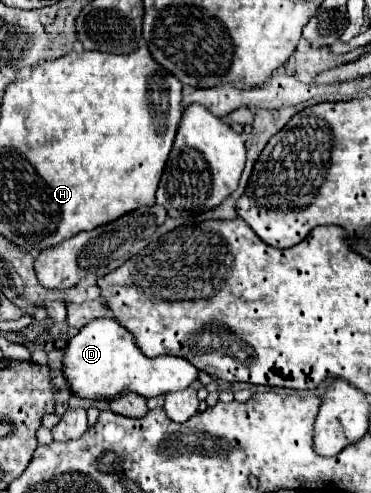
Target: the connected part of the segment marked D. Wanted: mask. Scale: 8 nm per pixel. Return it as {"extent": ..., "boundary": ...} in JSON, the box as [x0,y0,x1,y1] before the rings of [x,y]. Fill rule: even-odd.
{"extent":[64,318,198,400],"boundary":[[[96,318],[70,338],[64,356],[64,376],[72,390],[82,398],[112,400],[124,392],[136,392],[144,398],[152,398],[188,388],[194,380],[198,380],[198,368],[190,360],[172,354],[148,358],[136,346],[134,336],[124,330],[116,318]]]}

